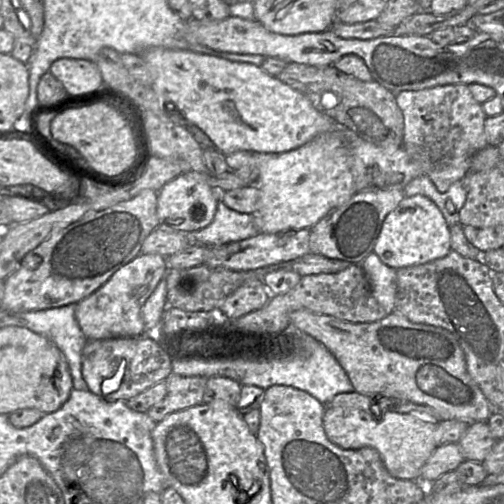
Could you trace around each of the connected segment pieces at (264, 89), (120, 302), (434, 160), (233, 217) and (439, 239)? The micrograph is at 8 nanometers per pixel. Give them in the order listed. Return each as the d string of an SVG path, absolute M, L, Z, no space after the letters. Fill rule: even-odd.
M161 47L148 49L141 56L152 73L153 90L159 100L173 103L183 117L199 127L210 138L215 149L225 155L237 151L281 154L339 128L334 120L317 111L306 96L254 64Z
M139 254L119 268L98 290L77 303L75 317L87 339L102 340L147 335L142 307L167 273L167 259L159 254Z
M464 84L402 91L395 95L395 99L404 117L403 147L408 155L419 163L423 174L431 180L438 191L446 192L452 184L468 174L473 156L488 146L484 130L487 116L482 104L474 99L468 85Z
M221 200L213 221L193 234L193 243L205 246L222 246L251 238L258 233L252 214L239 213Z
M422 195L405 196L386 216L373 250L382 263L394 270L443 258L450 251L449 226L436 204Z

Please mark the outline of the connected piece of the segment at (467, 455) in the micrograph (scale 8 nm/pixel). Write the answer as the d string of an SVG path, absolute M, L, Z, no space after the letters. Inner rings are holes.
M478 421L469 425L466 433L457 444L465 460L481 463L496 441L491 435L488 423Z

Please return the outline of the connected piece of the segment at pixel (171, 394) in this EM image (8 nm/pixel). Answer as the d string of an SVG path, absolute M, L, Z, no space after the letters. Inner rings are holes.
M172 374L167 380L165 398L151 407L147 414L156 422L168 415L203 403L206 382L209 377L193 377Z

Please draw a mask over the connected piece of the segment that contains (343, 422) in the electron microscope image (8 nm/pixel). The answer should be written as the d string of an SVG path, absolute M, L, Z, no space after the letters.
M326 406L323 414L324 431L332 443L343 449L371 447L379 452L385 468L392 477L419 482L422 482L422 467L438 447L437 424L423 421L410 414L387 411L380 417L375 417L361 409L341 406Z

